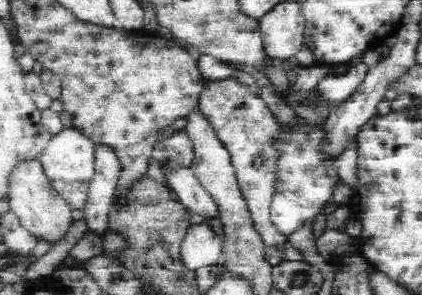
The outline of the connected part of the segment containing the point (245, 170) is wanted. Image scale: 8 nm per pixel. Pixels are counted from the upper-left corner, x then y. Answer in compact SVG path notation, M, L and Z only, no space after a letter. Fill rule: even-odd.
M232 77L206 81L195 112L210 125L218 141L227 150L252 228L258 233L264 248L273 248L279 254L281 262L288 262L290 258L286 248L287 236L274 226L269 211L275 179L273 169L275 154L268 147L269 134L277 129L278 121L262 98L253 97L253 90L252 86L244 86Z

